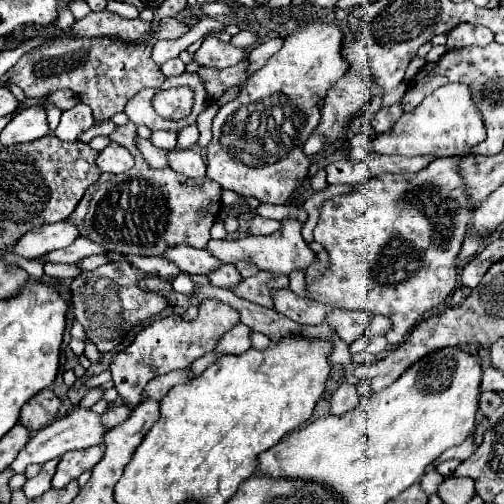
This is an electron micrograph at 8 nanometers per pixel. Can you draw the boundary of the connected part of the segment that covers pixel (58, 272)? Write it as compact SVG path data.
M46 264L44 272L46 276L52 276L52 278L74 278L78 274L76 266L72 264Z

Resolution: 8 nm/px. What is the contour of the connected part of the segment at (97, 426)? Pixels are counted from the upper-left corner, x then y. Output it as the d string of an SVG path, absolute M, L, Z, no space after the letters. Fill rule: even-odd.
M76 408L68 416L64 416L60 420L54 420L48 426L44 426L42 430L38 430L30 438L30 442L20 450L20 454L16 456L16 460L10 466L12 466L14 472L24 472L28 464L44 464L52 458L64 456L70 450L84 450L84 448L102 444L106 432L108 432L108 428L102 422L102 414L96 414L96 412L86 410L86 408Z

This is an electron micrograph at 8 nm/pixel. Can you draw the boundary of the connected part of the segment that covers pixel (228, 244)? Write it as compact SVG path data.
M282 220L284 230L280 234L270 234L270 236L246 236L240 240L210 240L208 242L208 252L212 252L216 258L222 262L236 262L236 260L246 260L256 264L264 272L272 274L292 274L296 270L308 270L312 264L316 264L316 254L308 248L308 244L300 236L300 222L298 220Z

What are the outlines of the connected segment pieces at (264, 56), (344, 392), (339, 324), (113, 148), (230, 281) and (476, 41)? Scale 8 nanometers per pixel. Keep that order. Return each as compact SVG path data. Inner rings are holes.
M272 38L272 40L268 40L268 42L264 42L264 44L256 46L256 48L252 48L252 52L250 52L250 56L248 56L248 60L250 60L248 76L250 76L252 72L260 70L260 68L268 62L268 58L274 56L276 50L280 50L282 46L284 46L284 40L282 40L282 38Z
M342 384L332 396L332 414L346 414L360 402L358 390L354 384Z
M334 310L334 314L328 314L326 322L346 344L352 344L360 334L364 334L364 330L370 324L370 318L372 314L364 310Z
M110 142L104 150L98 152L96 166L100 168L100 172L118 174L118 172L130 170L134 166L134 158L132 158L132 154L126 148L122 148L116 142Z
M222 264L218 270L208 274L208 278L214 286L222 286L222 288L228 288L228 290L236 288L242 282L242 276L240 276L240 272L236 270L234 264Z
M472 24L454 26L446 36L448 36L448 42L446 42L448 50L470 46L470 44L472 46L486 46L494 40L494 34L488 28L480 28L480 26L472 26Z

